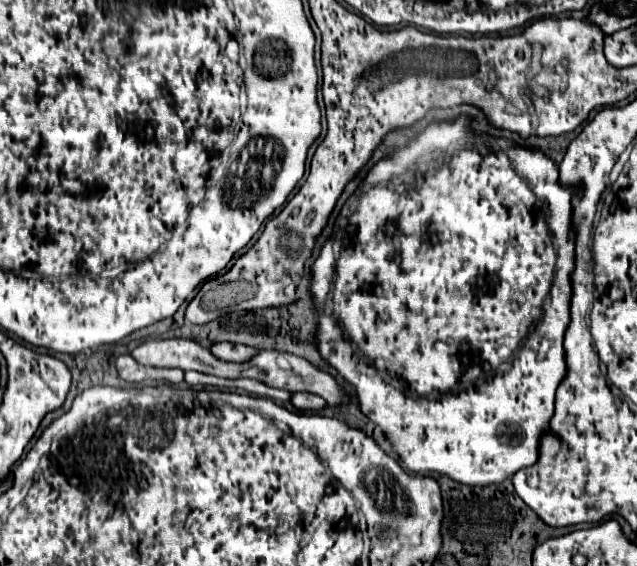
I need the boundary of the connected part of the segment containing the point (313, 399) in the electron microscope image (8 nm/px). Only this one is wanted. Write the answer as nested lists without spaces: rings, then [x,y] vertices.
[[[296,392],[296,394],[292,394],[292,404],[298,410],[322,410],[322,408],[328,406],[324,398],[314,396],[310,392]]]

